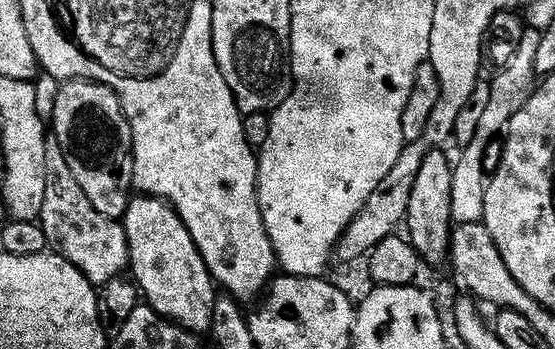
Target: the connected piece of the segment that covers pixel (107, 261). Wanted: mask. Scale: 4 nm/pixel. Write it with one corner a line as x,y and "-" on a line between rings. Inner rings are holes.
50,145
46,149
44,176
46,197
42,197
42,213
38,222
55,254
73,263
93,285
103,285
123,276
130,267
123,222
102,217
102,213
90,205
78,181
74,181
74,173
70,173
70,165
66,165
66,157
60,147

